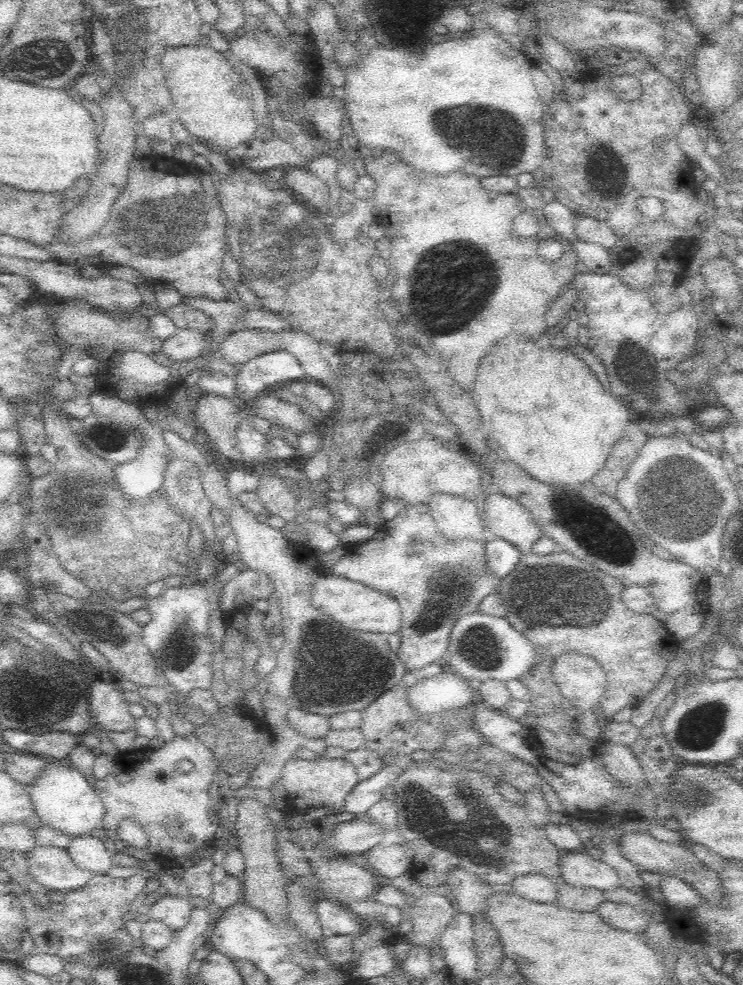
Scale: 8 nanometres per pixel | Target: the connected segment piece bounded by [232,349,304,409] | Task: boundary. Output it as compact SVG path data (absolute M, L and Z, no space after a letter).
M279 349L248 360L235 373L236 392L232 400L240 409L247 409L249 402L266 387L302 379L304 369L292 353Z

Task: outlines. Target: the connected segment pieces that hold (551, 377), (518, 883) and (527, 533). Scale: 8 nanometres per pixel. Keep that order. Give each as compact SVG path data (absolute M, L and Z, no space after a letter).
M508 334L488 350L484 360L480 360L471 393L482 417L484 431L494 446L506 454L506 459L545 484L571 487L572 484L588 482L598 468L602 468L614 442L628 425L628 414L633 412L602 386L588 363L570 348L555 348L547 340Z
M526 873L515 876L511 882L512 891L529 901L549 903L556 900L555 880L540 873Z
M504 494L486 496L484 508L494 536L512 543L522 553L531 552L532 545L542 536L531 512Z

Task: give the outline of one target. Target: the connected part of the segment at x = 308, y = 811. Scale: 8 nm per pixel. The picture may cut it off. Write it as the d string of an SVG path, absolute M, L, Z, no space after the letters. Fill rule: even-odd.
M296 756L290 758L283 768L279 780L288 794L290 813L295 813L318 828L320 820L326 816L332 818L344 811L346 795L359 783L356 767L346 758L321 757L316 760L304 760Z

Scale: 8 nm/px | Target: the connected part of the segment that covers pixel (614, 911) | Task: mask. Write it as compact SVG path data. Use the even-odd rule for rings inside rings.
M602 901L595 911L603 917L603 921L614 928L643 935L650 914L631 905Z

